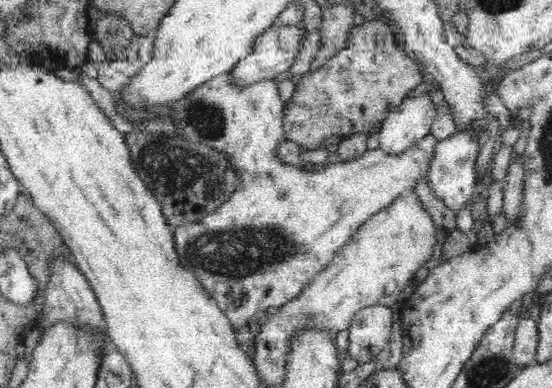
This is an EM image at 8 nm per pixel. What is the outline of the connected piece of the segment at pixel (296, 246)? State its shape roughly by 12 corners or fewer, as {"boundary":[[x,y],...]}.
{"boundary":[[278,83],[168,107],[241,177],[174,235],[236,329],[307,289],[439,140],[308,172],[275,157]]}

